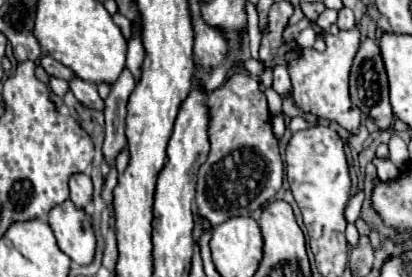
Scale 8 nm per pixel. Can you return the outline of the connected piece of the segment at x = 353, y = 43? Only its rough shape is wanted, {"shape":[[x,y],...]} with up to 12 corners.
{"shape":[[358,29],[326,37],[326,51],[292,43],[284,55],[294,103],[350,133],[362,111],[348,75]]}

